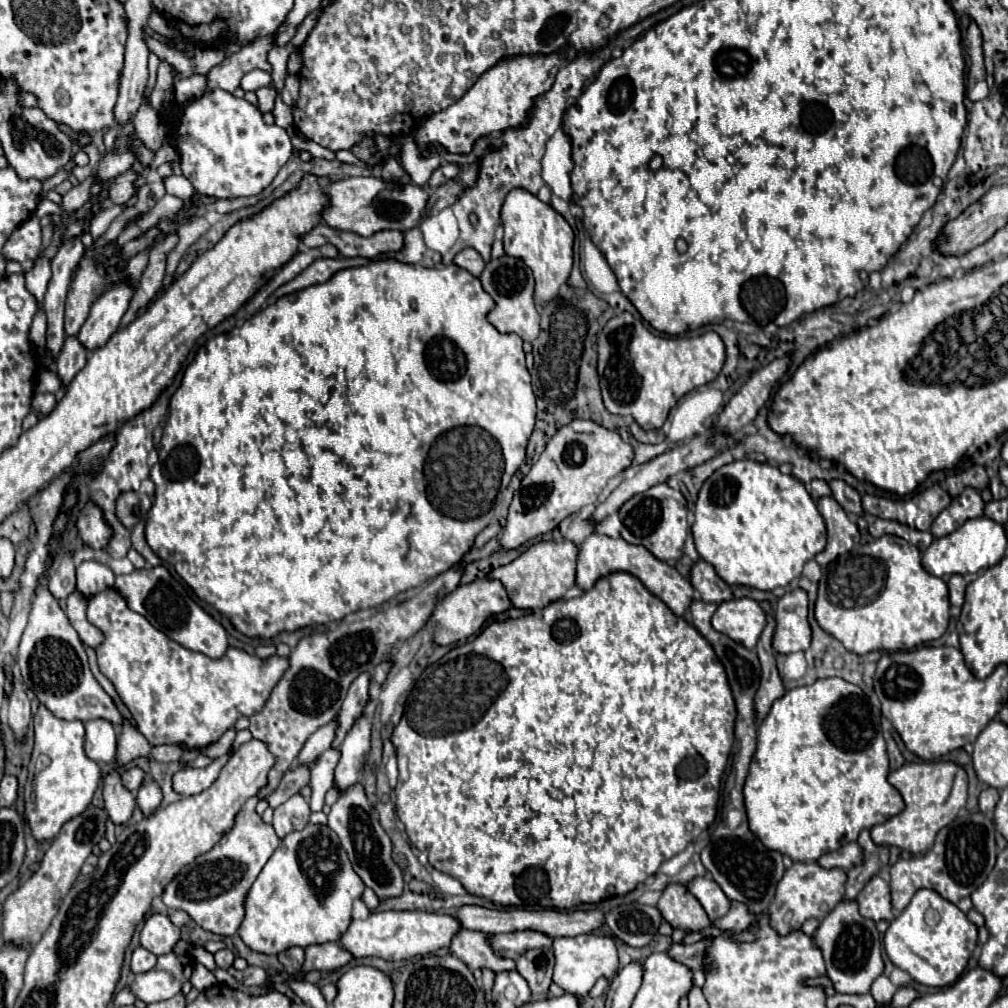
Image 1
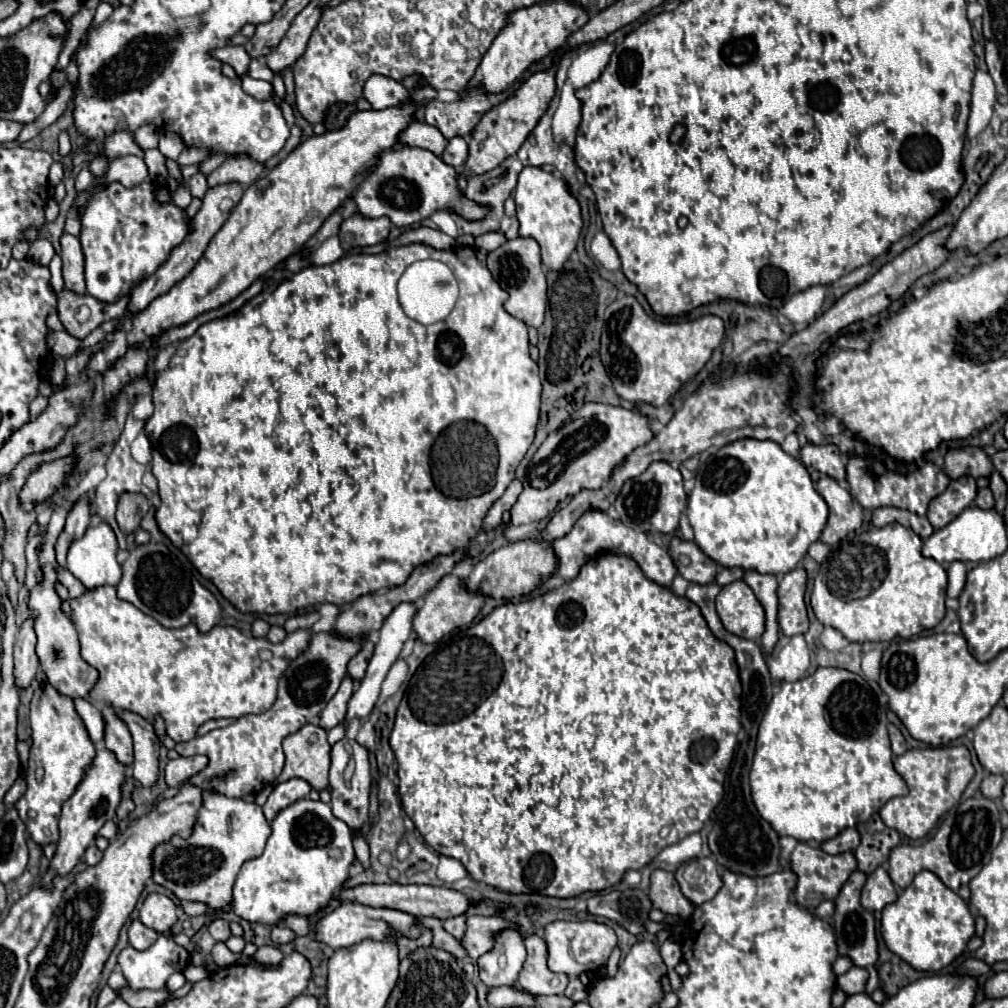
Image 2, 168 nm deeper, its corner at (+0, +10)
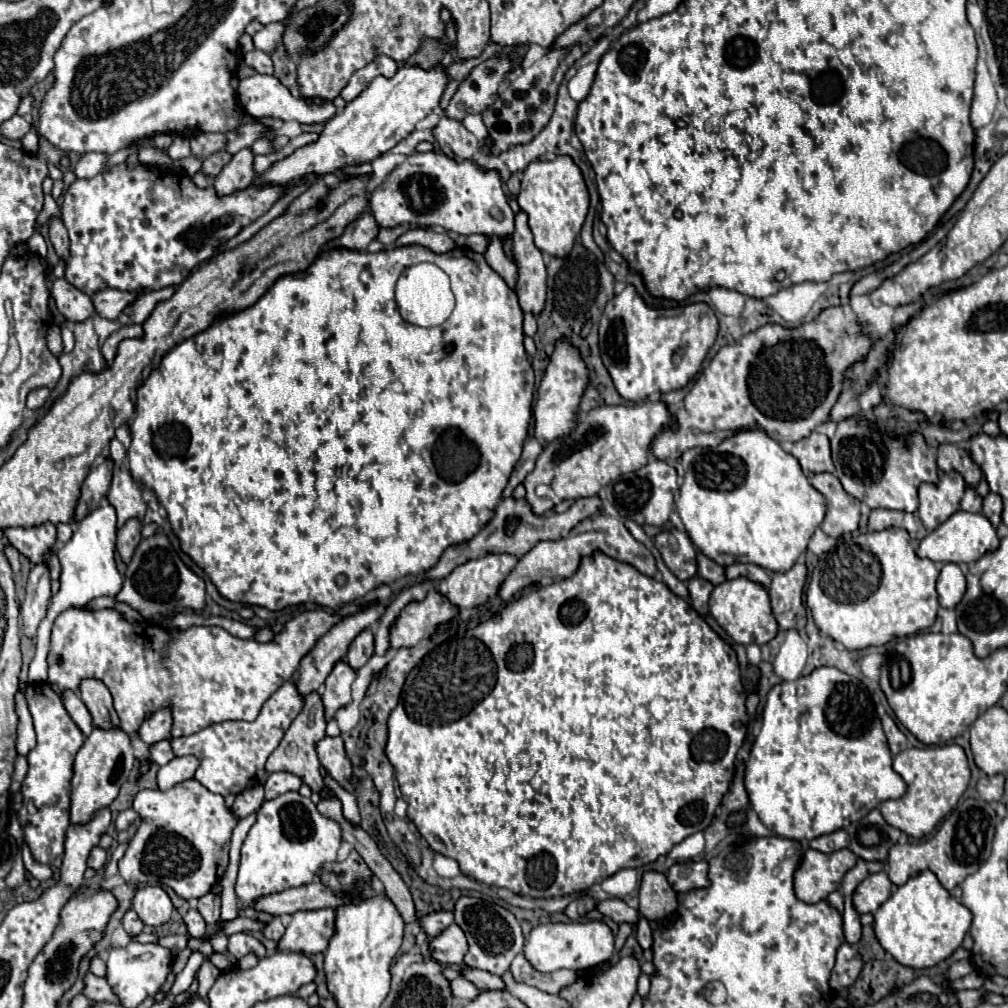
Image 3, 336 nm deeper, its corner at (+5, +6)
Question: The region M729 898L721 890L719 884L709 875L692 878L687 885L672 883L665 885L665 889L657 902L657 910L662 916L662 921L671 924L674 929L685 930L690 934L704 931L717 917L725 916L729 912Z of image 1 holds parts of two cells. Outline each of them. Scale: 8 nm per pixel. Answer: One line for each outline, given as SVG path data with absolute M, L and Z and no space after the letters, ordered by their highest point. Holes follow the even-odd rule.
M709 875L692 878L686 888L699 900L712 921L717 920L717 917L725 916L726 912L729 912L729 898Z
M683 884L665 885L656 907L662 921L671 924L674 929L685 930L690 934L704 931L712 922L699 900Z

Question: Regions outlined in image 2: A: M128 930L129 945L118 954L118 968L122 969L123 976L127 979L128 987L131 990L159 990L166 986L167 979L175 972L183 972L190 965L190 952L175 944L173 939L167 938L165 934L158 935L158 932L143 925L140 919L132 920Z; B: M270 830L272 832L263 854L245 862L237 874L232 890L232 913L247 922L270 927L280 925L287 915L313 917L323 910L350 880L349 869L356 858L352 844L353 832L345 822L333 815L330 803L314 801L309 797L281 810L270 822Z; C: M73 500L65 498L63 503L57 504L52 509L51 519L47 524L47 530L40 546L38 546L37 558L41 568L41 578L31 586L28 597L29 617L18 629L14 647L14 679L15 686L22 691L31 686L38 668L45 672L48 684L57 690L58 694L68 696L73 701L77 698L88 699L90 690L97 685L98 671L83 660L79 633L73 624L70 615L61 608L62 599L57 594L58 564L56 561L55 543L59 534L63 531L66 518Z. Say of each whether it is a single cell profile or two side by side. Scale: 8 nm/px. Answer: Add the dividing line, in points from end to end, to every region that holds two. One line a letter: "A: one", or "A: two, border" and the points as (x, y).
A: two, border (158, 935), (145, 949), (137, 950), (129, 945)
B: one
C: two, border (29, 616), (33, 621), (35, 653), (39, 667)

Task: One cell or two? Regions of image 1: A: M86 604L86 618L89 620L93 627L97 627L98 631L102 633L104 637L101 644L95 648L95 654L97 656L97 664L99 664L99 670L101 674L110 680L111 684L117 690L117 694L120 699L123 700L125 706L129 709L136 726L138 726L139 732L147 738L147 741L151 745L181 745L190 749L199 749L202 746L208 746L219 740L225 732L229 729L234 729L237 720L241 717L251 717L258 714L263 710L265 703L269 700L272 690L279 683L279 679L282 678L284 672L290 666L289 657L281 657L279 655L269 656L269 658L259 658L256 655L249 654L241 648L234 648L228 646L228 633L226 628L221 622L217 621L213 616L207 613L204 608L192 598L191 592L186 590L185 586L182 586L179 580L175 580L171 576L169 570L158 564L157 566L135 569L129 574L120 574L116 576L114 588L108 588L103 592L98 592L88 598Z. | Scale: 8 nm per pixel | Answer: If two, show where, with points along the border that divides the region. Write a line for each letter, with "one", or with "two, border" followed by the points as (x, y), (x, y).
A: two, border (114, 588), (130, 609), (185, 647), (215, 658), (221, 657), (228, 646)

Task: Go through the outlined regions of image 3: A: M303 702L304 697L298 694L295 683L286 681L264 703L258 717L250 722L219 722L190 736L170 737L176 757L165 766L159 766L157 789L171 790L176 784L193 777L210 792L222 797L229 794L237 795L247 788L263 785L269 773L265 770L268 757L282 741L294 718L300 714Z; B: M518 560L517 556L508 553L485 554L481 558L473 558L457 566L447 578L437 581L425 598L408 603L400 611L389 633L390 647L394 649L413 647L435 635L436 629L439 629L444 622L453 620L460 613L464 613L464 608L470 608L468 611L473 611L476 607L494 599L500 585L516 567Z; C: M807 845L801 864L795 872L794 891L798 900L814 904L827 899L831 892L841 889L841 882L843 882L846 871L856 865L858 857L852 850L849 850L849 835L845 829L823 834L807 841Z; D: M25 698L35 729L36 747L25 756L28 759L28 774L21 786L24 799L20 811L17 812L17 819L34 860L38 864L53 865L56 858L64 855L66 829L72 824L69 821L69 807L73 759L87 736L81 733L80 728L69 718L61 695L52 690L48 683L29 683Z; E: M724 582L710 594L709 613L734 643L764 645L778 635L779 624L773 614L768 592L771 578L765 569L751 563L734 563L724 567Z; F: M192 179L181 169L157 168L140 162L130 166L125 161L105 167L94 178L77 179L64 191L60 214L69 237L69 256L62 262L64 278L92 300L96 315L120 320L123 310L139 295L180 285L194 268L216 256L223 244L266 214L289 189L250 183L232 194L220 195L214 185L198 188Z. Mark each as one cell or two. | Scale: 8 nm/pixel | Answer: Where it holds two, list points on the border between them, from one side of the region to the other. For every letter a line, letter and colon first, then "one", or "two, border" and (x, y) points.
A: two, border (176, 757), (193, 755), (199, 761), (193, 774), (194, 776)
B: two, border (434, 587), (447, 599), (460, 612)
C: two, border (808, 846), (825, 853), (842, 847), (848, 847)
D: one
E: two, border (725, 579), (744, 575), (761, 583), (767, 589)
F: two, border (138, 295), (130, 290), (108, 287), (94, 292), (89, 297)

